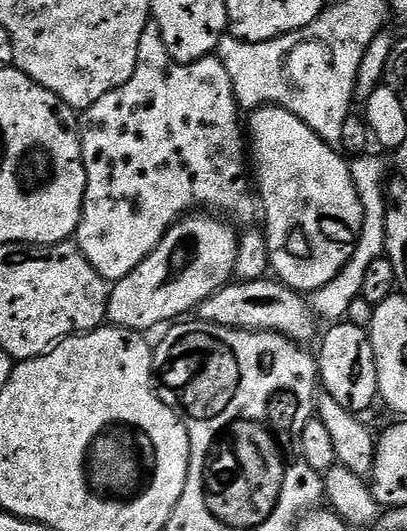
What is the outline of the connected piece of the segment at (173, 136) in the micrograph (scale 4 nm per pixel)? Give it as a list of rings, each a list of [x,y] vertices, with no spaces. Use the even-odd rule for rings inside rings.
[[[149,23],[146,31],[142,31],[142,39],[138,43],[138,63],[134,75],[130,75],[130,79],[125,85],[102,95],[102,99],[98,99],[98,103],[94,103],[82,113],[80,146],[82,147],[82,159],[86,171],[86,195],[84,196],[84,210],[80,216],[80,226],[76,228],[74,234],[74,244],[80,248],[82,255],[86,255],[90,267],[94,267],[94,271],[98,271],[98,275],[102,275],[104,281],[115,283],[121,281],[126,275],[130,275],[130,271],[134,271],[134,267],[138,267],[138,263],[145,261],[154,251],[154,247],[158,247],[158,243],[162,243],[169,227],[193,211],[211,211],[213,214],[223,215],[229,222],[240,227],[248,227],[253,224],[252,201],[254,205],[254,193],[250,188],[249,174],[248,177],[244,174],[244,165],[246,169],[246,137],[242,132],[242,117],[240,121],[240,116],[242,116],[242,110],[236,104],[230,75],[226,75],[226,67],[222,67],[220,58],[213,55],[203,57],[202,60],[189,65],[178,63],[166,51],[158,27],[155,23]]]

